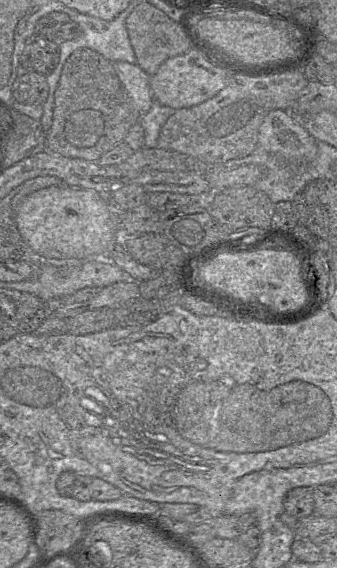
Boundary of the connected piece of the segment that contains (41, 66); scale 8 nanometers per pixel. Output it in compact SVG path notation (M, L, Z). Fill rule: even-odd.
M33 34L25 43L19 63L28 71L49 75L59 62L59 44L48 38Z

